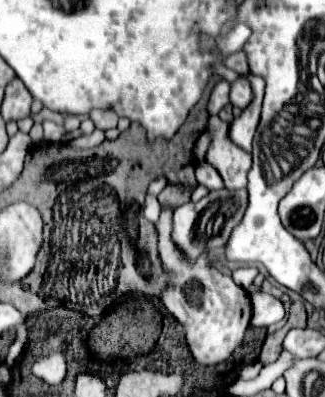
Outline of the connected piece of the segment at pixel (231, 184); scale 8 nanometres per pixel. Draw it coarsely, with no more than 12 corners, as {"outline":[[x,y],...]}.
{"outline":[[209,118],[207,162],[225,188],[247,186],[251,154],[237,148],[229,124]]}

